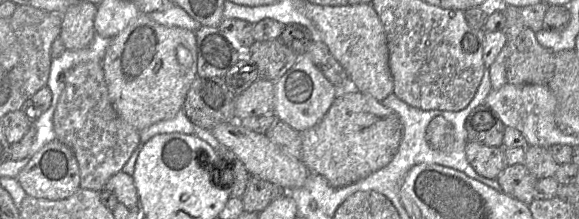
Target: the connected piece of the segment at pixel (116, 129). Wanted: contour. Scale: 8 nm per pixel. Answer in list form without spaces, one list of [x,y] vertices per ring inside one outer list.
[[[88,61],[78,64],[64,73],[63,81],[64,90],[53,115],[56,140],[65,144],[74,153],[80,170],[80,188],[100,192],[104,189],[106,182],[122,170],[135,149],[142,145],[140,131],[124,121],[113,107],[102,62]]]

